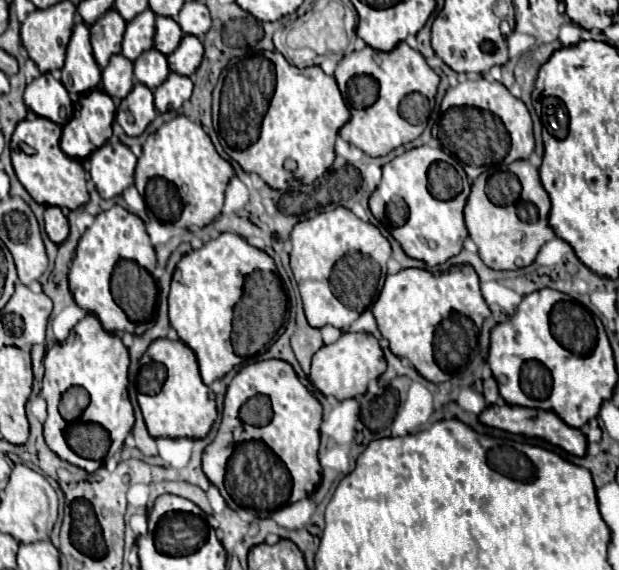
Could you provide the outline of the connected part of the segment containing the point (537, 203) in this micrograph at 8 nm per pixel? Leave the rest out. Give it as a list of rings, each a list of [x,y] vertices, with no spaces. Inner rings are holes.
[[[515,160],[509,164],[509,170],[513,170],[513,174],[519,178],[523,186],[521,196],[515,204],[511,206],[493,204],[485,196],[483,188],[475,188],[475,182],[473,182],[471,194],[463,210],[469,236],[477,244],[479,256],[493,270],[517,270],[517,268],[529,266],[535,260],[541,246],[555,236],[553,228],[547,222],[551,202],[539,180],[539,170],[531,166],[529,160]]]

